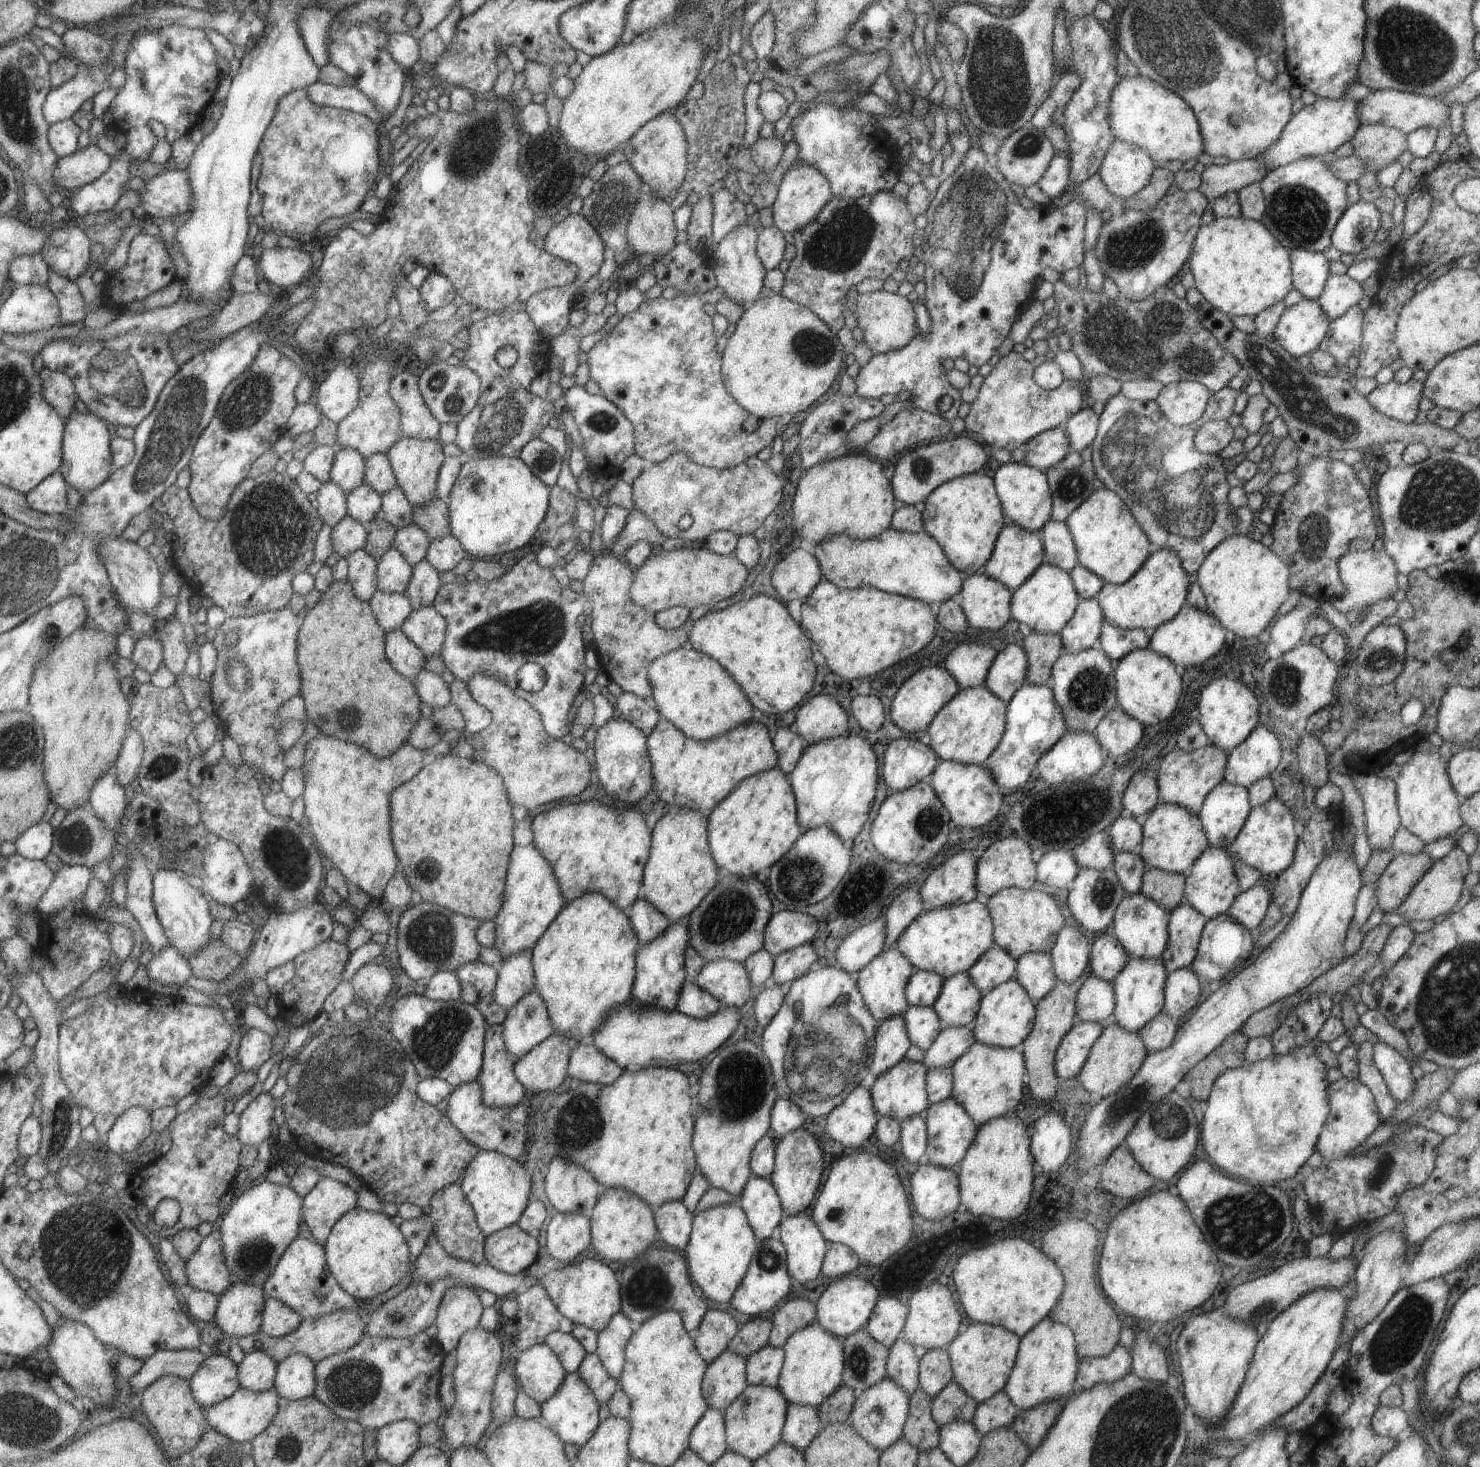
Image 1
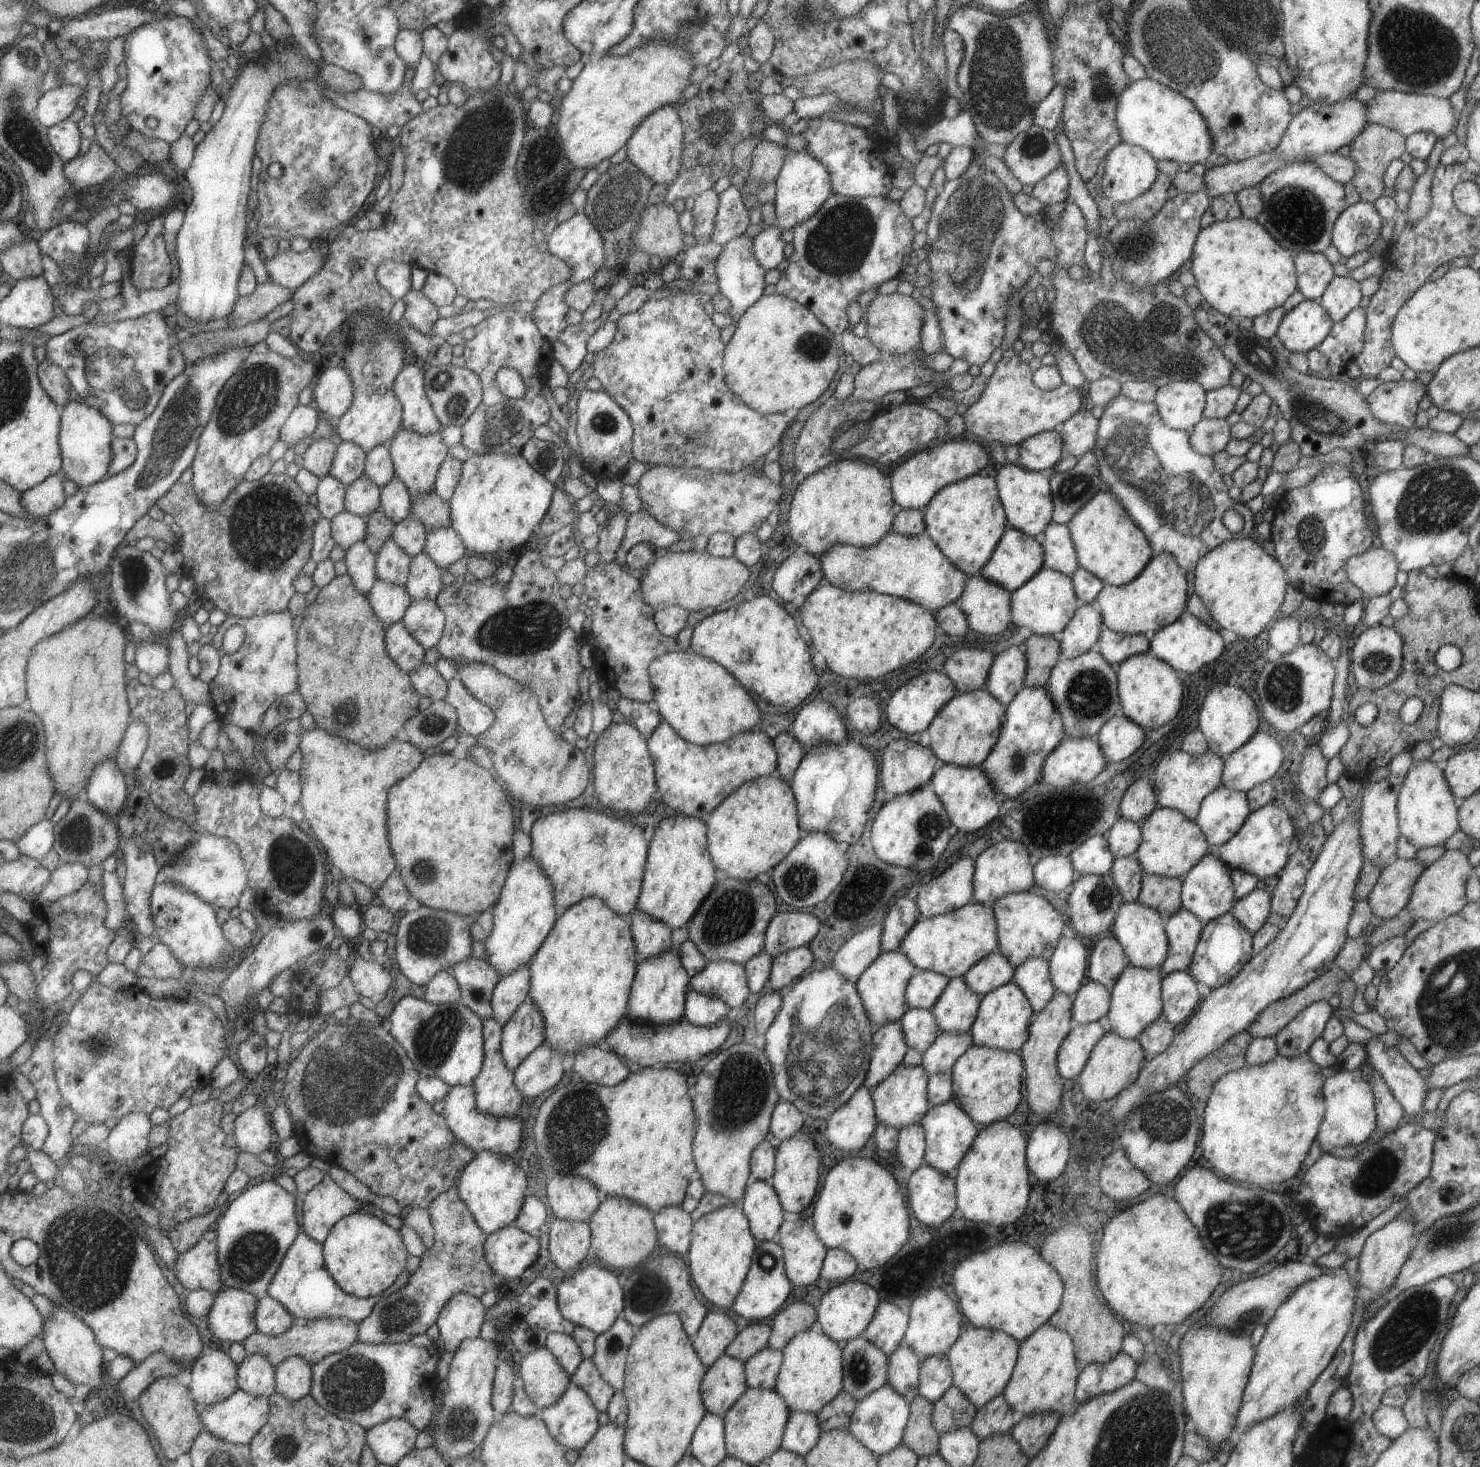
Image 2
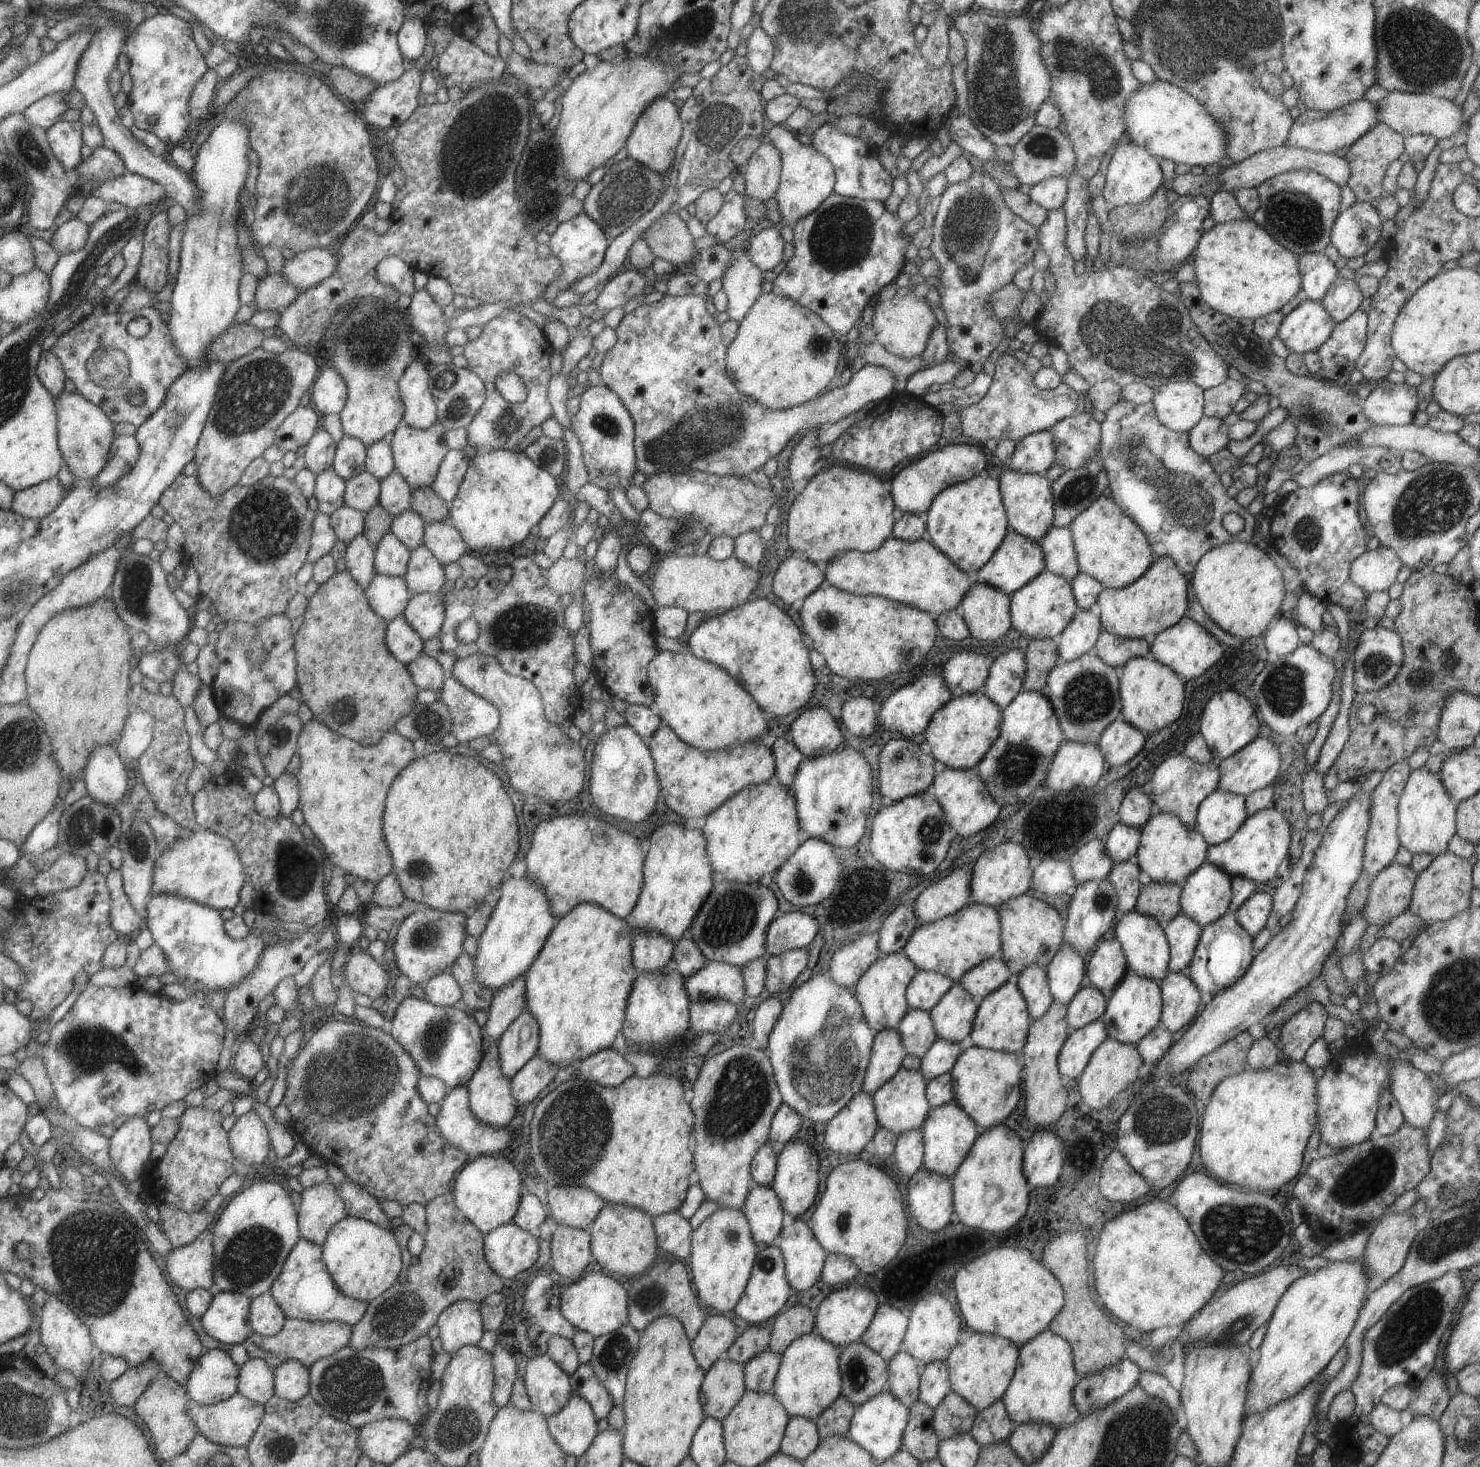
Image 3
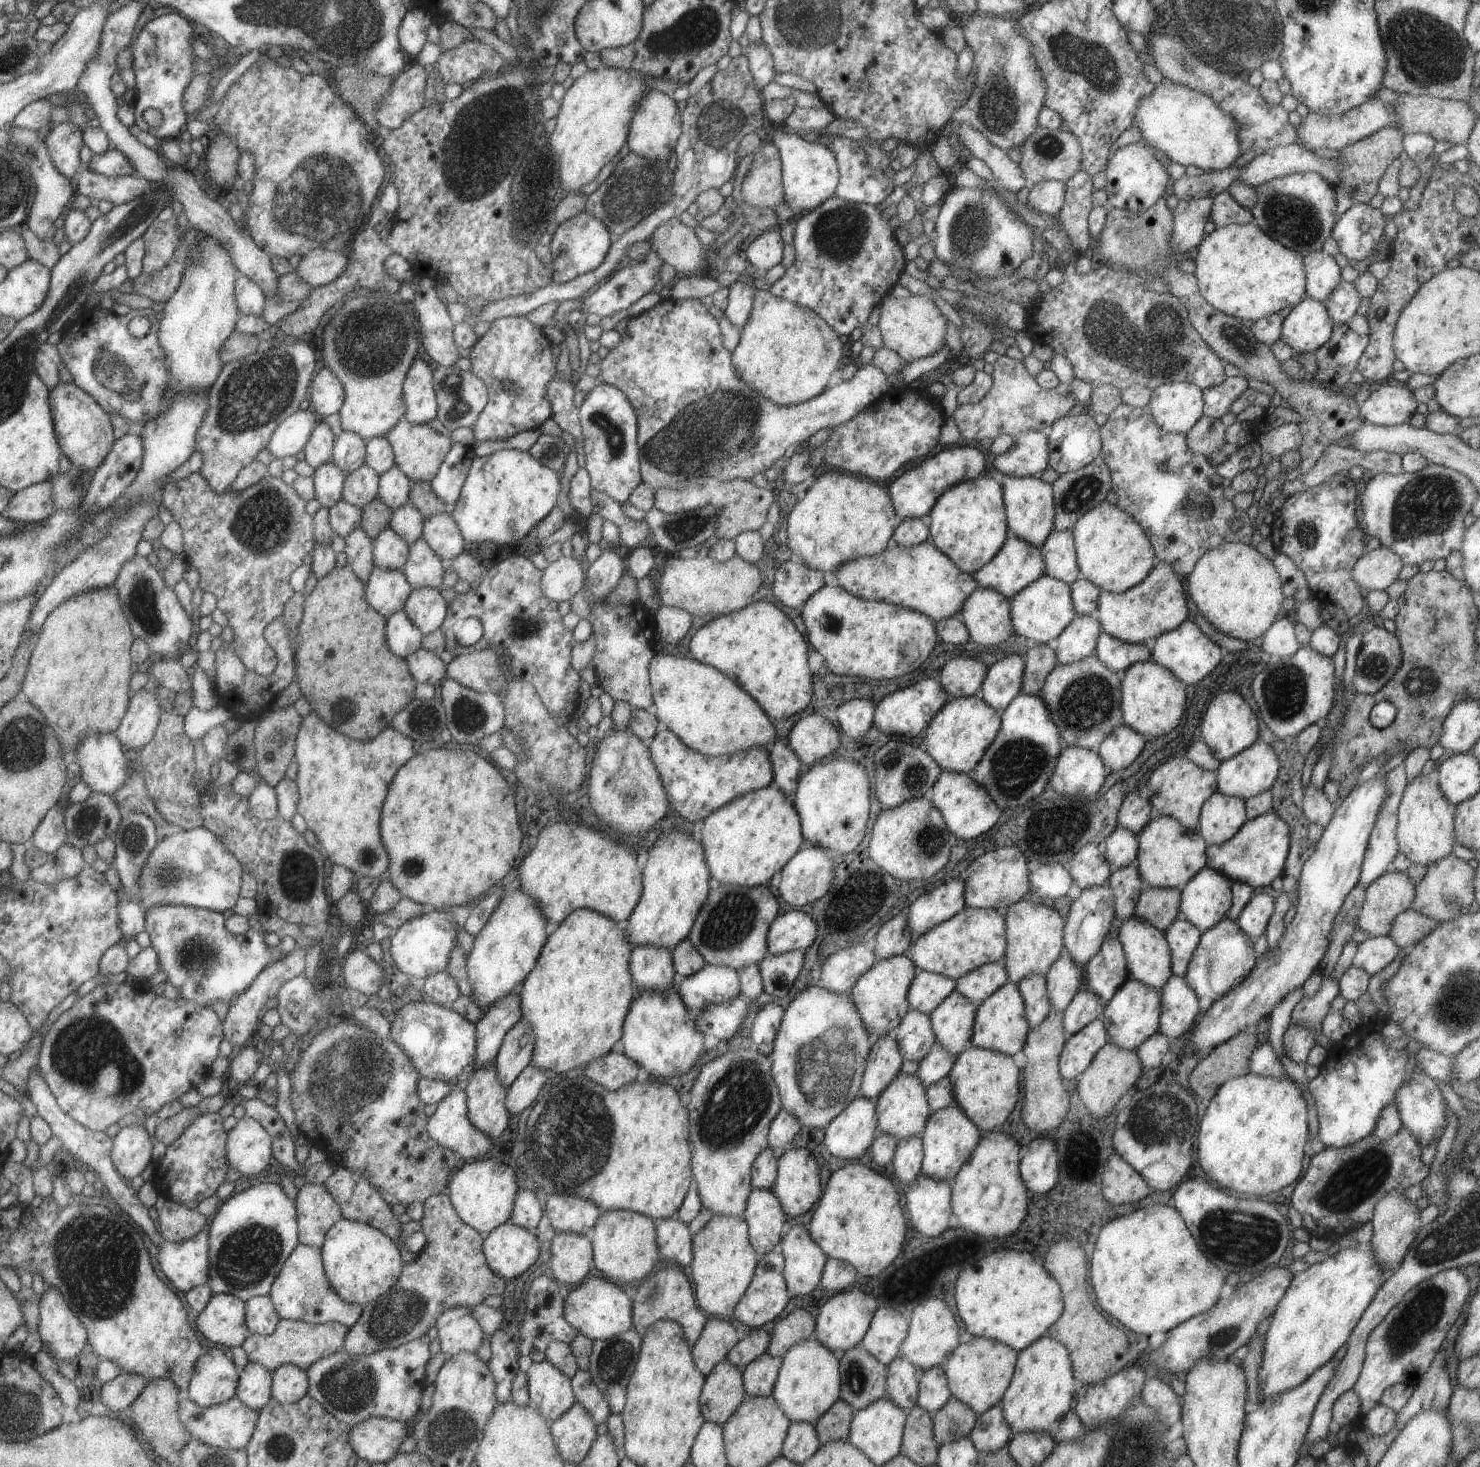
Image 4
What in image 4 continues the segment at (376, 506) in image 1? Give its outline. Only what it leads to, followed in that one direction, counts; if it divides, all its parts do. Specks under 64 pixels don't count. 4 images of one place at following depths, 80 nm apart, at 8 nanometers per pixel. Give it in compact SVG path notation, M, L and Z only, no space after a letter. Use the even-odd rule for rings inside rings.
M365 463L344 477L342 499L346 503L362 509L377 499L378 474Z

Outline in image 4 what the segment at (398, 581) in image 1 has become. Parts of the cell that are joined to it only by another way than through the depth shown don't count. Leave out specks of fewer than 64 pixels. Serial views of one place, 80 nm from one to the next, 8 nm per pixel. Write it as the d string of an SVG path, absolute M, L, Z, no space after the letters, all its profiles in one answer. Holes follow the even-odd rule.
M387 527L372 539L372 563L382 569L401 571L408 557L408 545Z

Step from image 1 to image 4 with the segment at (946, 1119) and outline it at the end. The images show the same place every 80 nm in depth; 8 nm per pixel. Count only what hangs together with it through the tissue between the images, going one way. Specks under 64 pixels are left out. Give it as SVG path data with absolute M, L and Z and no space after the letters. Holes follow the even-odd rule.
M956 1104L931 1112L920 1138L923 1153L921 1172L934 1179L952 1181L959 1167L969 1158L981 1134L983 1132Z

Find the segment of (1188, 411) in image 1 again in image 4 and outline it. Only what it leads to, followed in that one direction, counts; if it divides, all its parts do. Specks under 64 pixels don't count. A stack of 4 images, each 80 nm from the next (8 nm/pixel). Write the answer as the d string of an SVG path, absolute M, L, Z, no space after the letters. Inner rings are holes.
M1189 381L1166 382L1151 389L1148 407L1155 424L1168 433L1186 432L1202 417L1202 389Z

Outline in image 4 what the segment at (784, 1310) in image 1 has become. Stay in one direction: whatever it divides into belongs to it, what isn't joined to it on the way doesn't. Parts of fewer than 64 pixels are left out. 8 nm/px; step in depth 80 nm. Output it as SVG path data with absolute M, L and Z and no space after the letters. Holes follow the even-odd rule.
M796 1308L773 1326L766 1354L782 1357L785 1351L799 1341L813 1337L814 1318L804 1309Z

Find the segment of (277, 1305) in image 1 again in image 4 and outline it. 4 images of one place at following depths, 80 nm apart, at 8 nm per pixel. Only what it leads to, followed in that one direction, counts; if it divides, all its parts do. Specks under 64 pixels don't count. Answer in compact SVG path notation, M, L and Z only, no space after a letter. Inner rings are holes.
M268 1295L251 1297L245 1301L244 1321L249 1333L271 1334L280 1319Z

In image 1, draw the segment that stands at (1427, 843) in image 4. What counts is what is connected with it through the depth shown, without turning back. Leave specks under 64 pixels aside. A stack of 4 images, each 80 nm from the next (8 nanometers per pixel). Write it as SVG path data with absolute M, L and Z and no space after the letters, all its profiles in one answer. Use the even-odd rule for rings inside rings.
M1434 746L1431 751L1415 748L1407 762L1402 765L1391 762L1377 772L1378 776L1390 778L1396 784L1400 825L1419 837L1424 844L1451 835L1464 824L1460 817L1457 793L1447 776L1446 761Z

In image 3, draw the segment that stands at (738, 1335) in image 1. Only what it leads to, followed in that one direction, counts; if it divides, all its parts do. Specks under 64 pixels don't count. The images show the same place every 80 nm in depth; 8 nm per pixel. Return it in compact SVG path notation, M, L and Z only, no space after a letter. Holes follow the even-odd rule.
M751 1325L734 1338L733 1344L725 1352L725 1357L744 1365L753 1355L767 1350L769 1337L769 1330L759 1325Z

